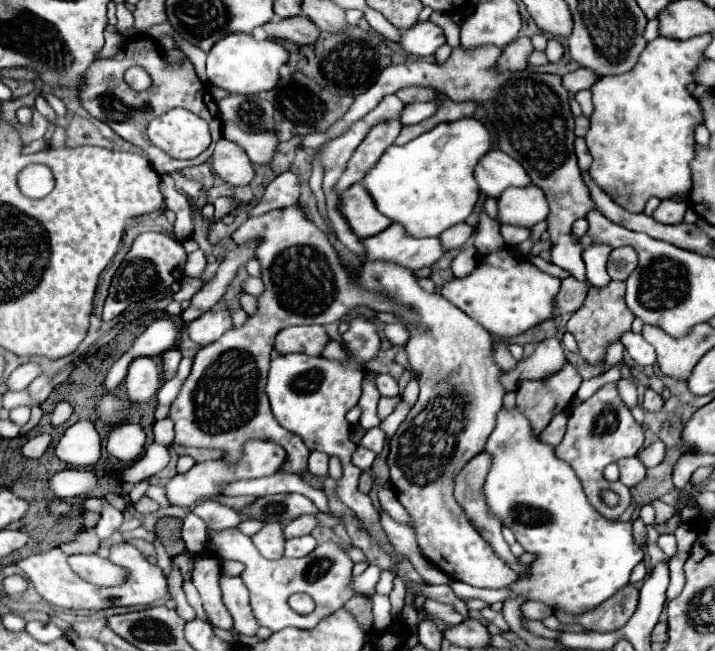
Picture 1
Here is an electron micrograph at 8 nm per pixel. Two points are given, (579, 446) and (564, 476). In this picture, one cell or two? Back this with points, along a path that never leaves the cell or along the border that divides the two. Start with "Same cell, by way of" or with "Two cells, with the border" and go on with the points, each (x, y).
Two cells, with the border (555, 448), (556, 457), (570, 465), (578, 476), (590, 505), (606, 519), (618, 520)

